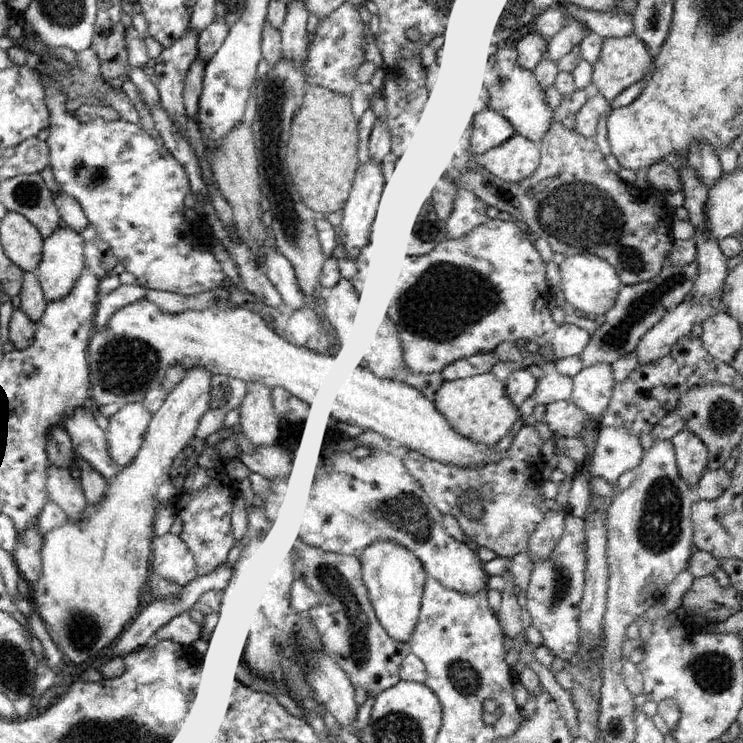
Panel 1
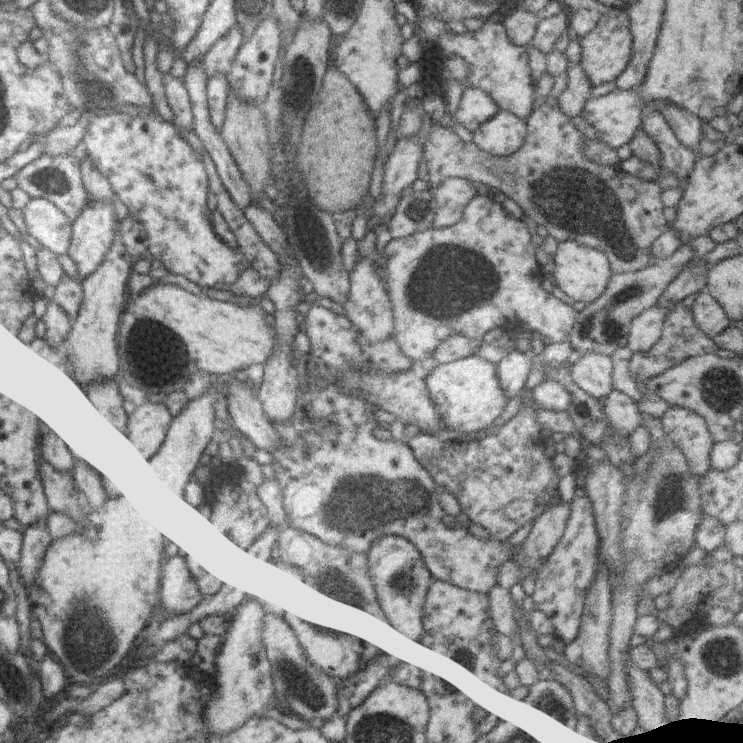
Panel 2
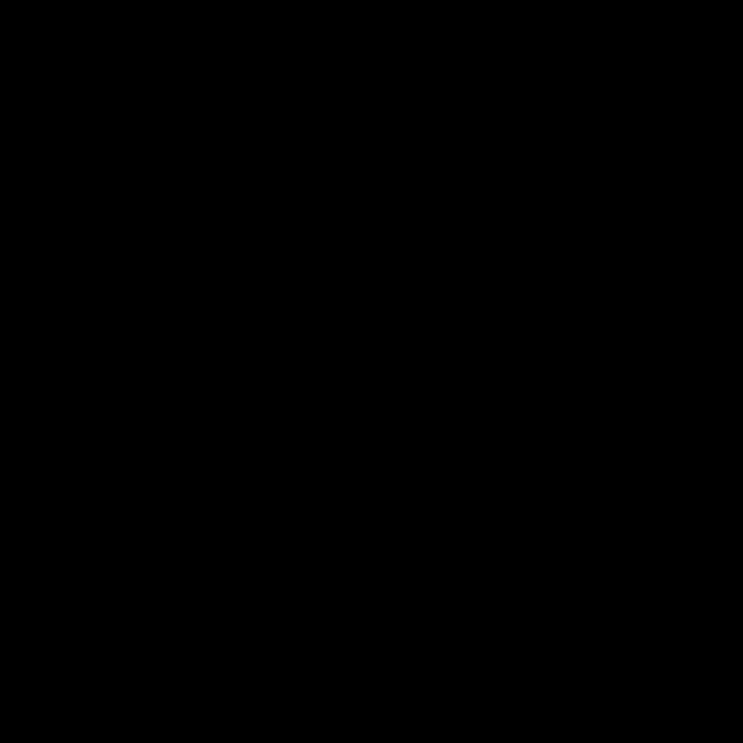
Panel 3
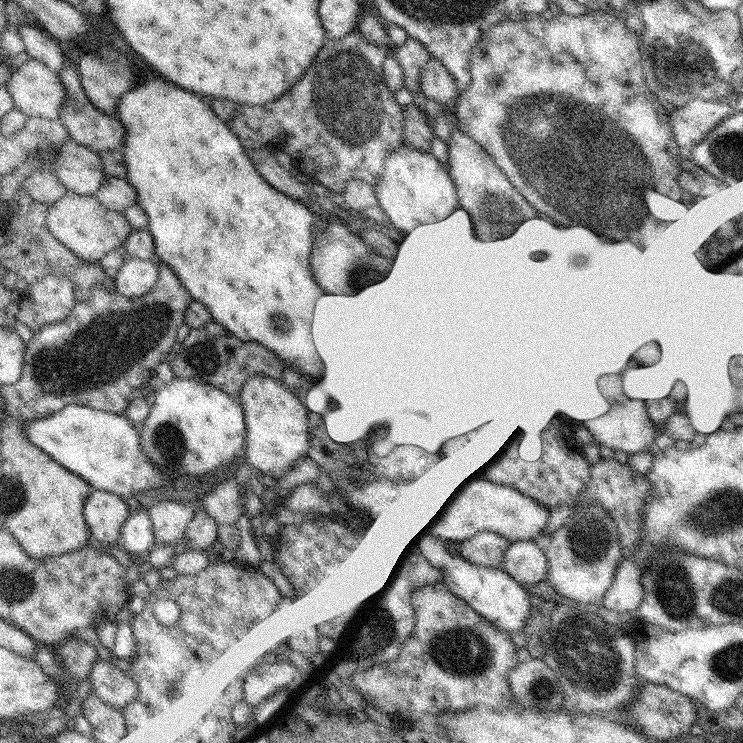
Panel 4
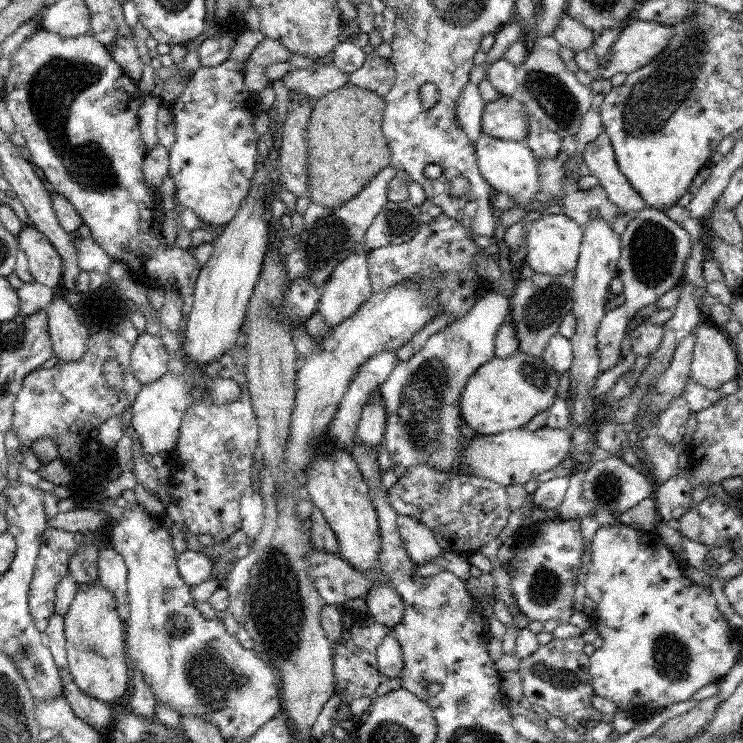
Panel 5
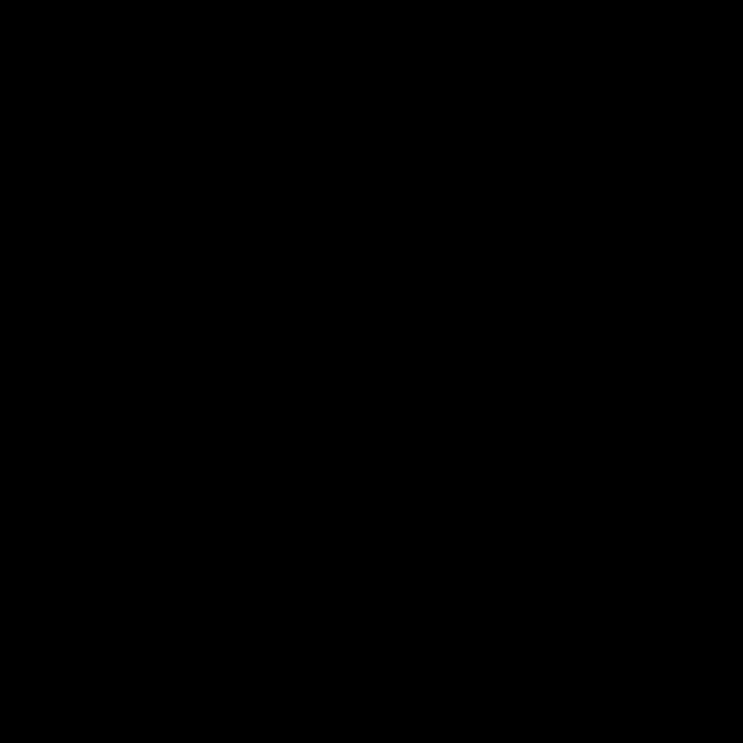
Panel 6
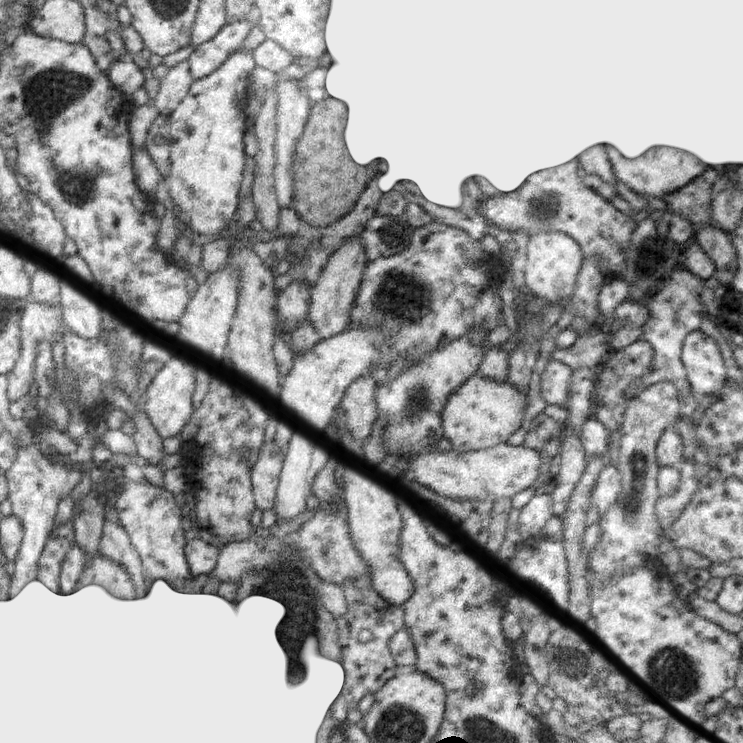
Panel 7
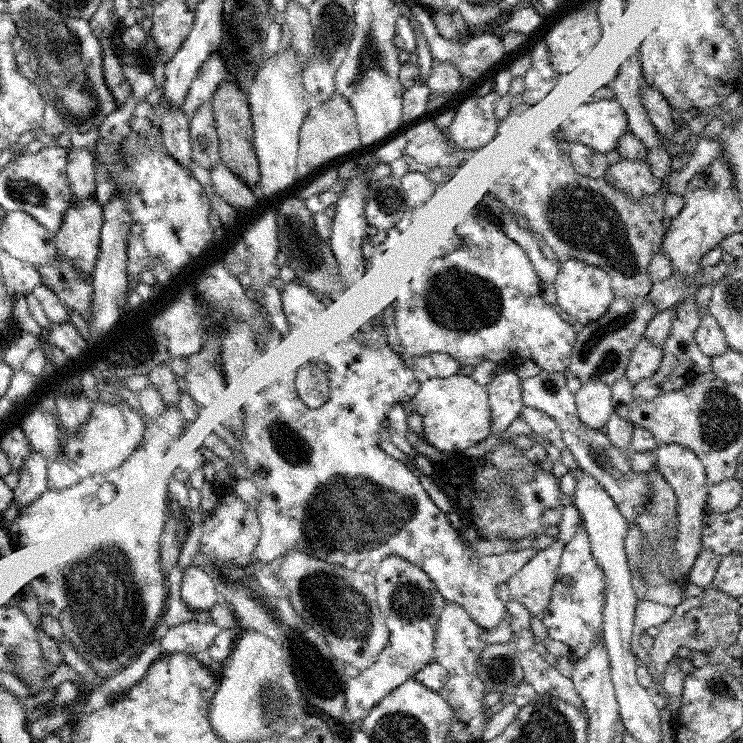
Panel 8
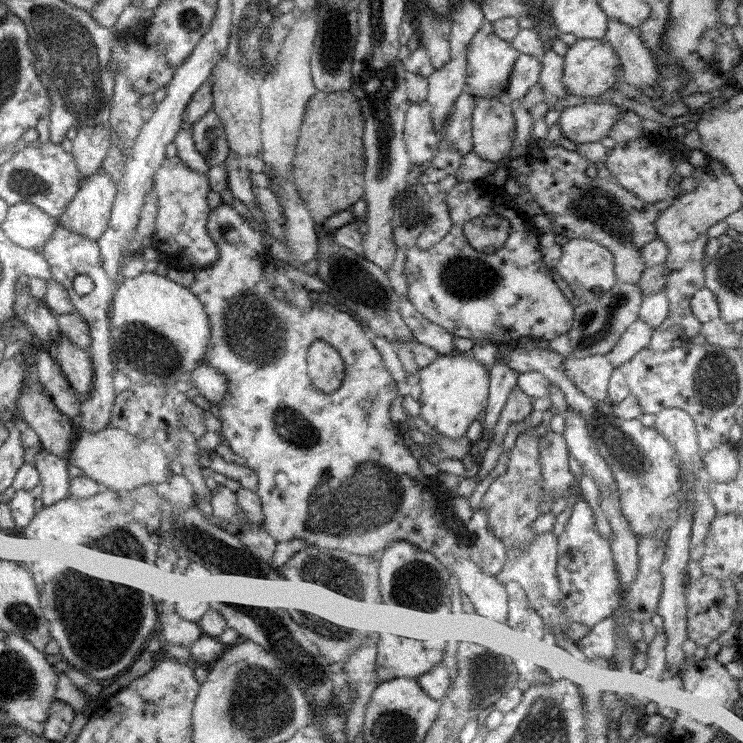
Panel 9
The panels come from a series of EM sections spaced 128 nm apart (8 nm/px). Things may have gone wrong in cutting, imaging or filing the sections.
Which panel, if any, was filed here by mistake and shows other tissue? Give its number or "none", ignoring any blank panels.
4

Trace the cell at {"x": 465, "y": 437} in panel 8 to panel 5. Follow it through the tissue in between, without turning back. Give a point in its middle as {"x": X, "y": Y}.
{"x": 506, "y": 393}

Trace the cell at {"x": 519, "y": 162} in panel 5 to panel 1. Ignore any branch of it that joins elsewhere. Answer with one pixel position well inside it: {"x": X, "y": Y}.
{"x": 519, "y": 158}

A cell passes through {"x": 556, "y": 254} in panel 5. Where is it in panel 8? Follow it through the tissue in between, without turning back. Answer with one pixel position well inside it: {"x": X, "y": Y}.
{"x": 583, "y": 292}

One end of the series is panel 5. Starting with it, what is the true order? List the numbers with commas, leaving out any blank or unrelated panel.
5, 7, 1, 2, 8, 9

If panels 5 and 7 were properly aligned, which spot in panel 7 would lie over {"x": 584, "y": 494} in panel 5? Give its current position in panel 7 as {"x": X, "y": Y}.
{"x": 572, "y": 511}

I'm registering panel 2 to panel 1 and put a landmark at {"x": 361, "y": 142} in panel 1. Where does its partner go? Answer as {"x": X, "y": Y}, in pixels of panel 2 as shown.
{"x": 383, "y": 136}

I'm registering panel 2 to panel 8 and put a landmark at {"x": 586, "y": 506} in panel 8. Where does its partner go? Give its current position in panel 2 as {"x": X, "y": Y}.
{"x": 591, "y": 475}

